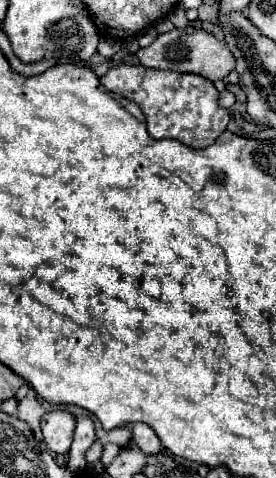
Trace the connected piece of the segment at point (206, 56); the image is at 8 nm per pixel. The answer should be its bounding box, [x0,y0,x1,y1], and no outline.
[138,29,236,81]

